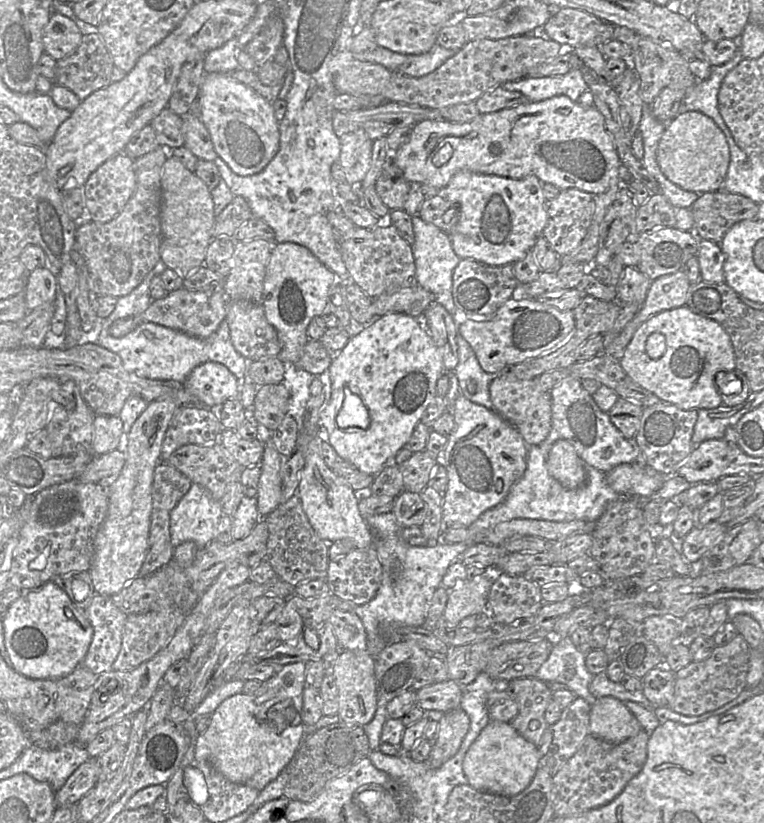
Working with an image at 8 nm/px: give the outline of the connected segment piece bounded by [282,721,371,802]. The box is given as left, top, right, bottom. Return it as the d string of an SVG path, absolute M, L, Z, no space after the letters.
M341 721L310 733L300 744L297 759L291 767L283 798L310 802L315 799L326 783L347 772L371 751L364 728L359 725L347 725Z

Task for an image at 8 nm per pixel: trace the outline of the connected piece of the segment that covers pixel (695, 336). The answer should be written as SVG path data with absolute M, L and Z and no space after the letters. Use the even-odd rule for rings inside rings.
M687 306L651 316L635 331L619 362L636 384L655 394L662 402L682 410L719 407L722 397L716 386L716 376L719 372L736 369L728 333L718 322L694 313ZM654 332L661 333L666 340L665 353L655 360L647 355L645 348L648 336Z

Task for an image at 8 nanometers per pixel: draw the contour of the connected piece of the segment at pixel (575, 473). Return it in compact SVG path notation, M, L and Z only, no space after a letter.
M557 440L552 445L547 468L550 475L567 489L576 489L586 480L584 461L567 440Z

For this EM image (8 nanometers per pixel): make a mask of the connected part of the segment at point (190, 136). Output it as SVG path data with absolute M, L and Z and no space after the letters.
M188 112L181 116L184 147L191 151L199 160L214 161L215 152L211 136L196 113Z

